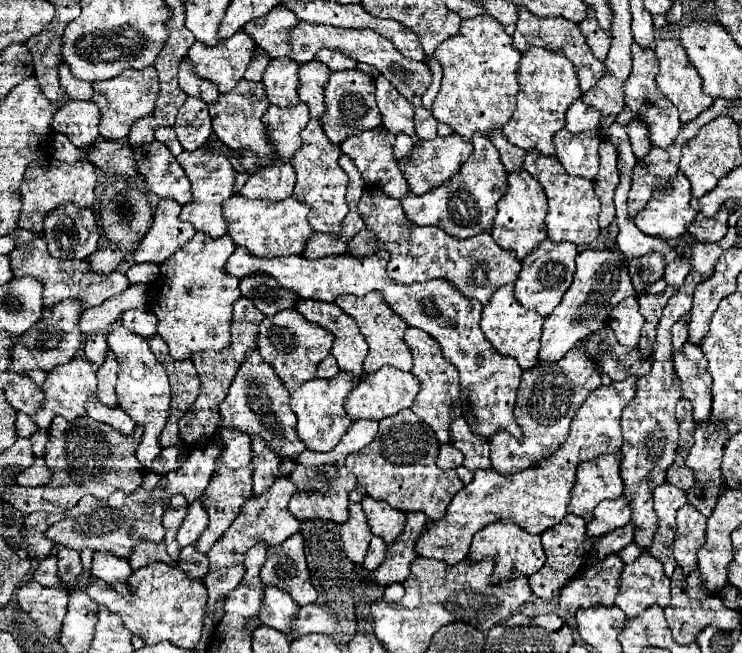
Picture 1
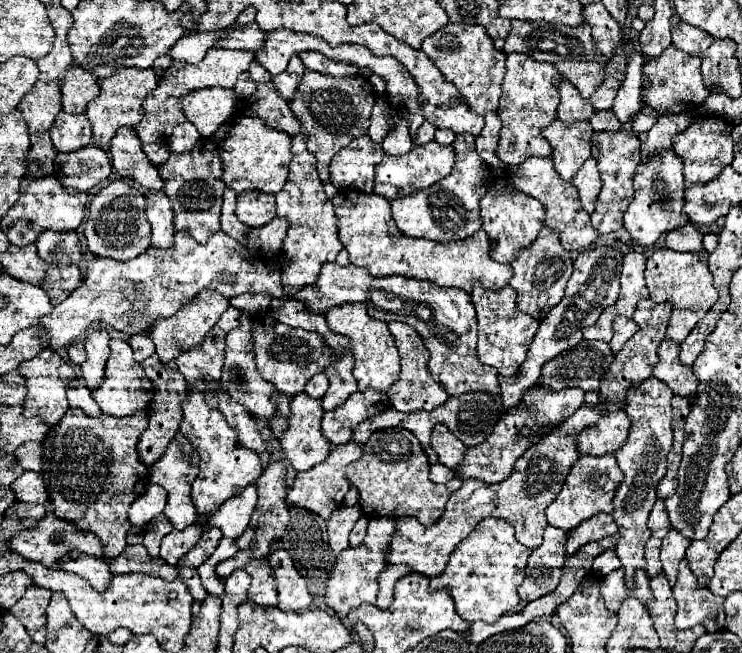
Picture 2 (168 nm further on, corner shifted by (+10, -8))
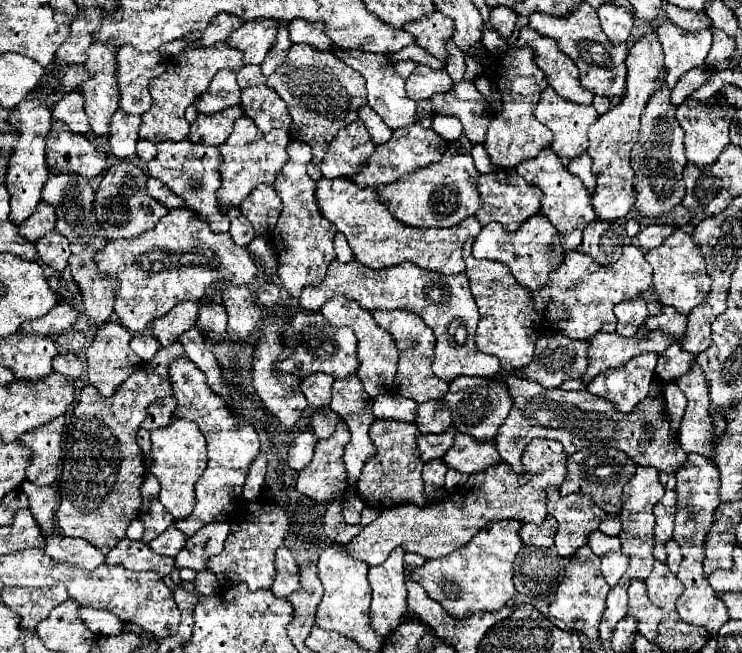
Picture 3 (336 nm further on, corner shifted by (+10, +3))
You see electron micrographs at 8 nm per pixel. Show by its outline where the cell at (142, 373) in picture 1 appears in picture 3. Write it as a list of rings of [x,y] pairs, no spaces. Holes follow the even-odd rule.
[[[106,321],[94,335],[94,341],[90,343],[90,347],[84,349],[84,357],[86,357],[86,367],[88,367],[88,381],[104,395],[110,397],[114,395],[114,391],[118,389],[120,383],[124,383],[134,371],[144,367],[144,361],[140,357],[136,357],[136,353],[130,349],[132,341],[132,333],[128,333],[128,329],[124,329],[124,325],[116,323],[116,321]]]

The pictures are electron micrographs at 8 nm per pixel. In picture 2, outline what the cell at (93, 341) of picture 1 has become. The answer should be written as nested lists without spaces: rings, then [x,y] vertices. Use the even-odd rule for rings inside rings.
[[[80,340],[68,346],[68,358],[70,358],[76,366],[82,366],[82,364],[84,364],[84,360],[86,360],[86,352],[84,352],[84,344],[82,344]]]

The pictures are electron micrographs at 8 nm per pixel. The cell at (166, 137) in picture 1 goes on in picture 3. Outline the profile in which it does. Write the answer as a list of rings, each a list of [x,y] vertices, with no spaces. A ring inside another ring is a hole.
[[[138,139],[138,143],[136,143],[136,155],[140,159],[144,159],[144,161],[150,161],[152,157],[156,157],[156,143]]]

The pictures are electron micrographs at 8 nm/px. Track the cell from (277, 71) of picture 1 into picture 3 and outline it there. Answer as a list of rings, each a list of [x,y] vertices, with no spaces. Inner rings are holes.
[[[266,85],[242,89],[242,109],[258,125],[260,131],[268,133],[270,129],[290,129],[290,113],[286,103],[278,97],[276,91]]]

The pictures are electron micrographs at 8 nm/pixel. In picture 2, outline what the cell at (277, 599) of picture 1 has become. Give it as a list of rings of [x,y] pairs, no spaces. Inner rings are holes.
[[[238,550],[230,560],[224,560],[216,566],[216,574],[222,578],[228,578],[228,574],[232,574],[238,568],[244,568],[252,576],[252,584],[248,588],[248,598],[264,608],[274,608],[278,604],[278,600],[276,600],[278,592],[276,592],[274,580],[270,578],[268,558],[256,560],[248,552]]]

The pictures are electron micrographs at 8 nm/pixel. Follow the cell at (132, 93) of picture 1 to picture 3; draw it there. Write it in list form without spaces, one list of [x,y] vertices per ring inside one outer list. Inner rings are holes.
[[[132,45],[118,49],[118,83],[120,83],[120,109],[132,115],[142,115],[150,109],[150,79],[164,73],[164,57],[160,51],[140,53]]]

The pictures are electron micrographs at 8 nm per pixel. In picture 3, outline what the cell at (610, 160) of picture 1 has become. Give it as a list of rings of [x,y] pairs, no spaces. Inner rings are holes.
[[[582,153],[580,157],[572,159],[572,163],[568,165],[568,171],[584,183],[588,193],[592,193],[596,189],[596,177],[592,175],[592,159],[588,153]]]

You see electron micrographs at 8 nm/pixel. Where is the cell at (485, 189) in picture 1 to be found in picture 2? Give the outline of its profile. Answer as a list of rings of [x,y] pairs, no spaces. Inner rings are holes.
[[[458,134],[452,146],[456,150],[456,164],[450,176],[442,178],[430,188],[420,190],[418,194],[392,200],[392,218],[402,234],[412,238],[450,242],[450,240],[464,240],[466,236],[472,236],[482,228],[480,200],[484,198],[490,186],[492,170],[484,164],[484,160],[480,160],[474,148],[474,136]]]

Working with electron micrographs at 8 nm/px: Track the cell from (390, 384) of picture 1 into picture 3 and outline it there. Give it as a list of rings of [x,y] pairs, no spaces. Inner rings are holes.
[[[318,409],[310,417],[310,423],[308,425],[316,433],[318,439],[326,439],[328,435],[332,435],[332,429],[336,427],[338,421],[340,421],[340,417],[332,409]]]

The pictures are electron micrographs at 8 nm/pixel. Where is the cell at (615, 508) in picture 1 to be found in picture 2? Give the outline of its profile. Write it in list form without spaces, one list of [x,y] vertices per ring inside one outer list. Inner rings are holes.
[[[596,514],[588,520],[584,520],[576,530],[568,532],[568,542],[566,542],[566,552],[574,554],[580,546],[592,542],[592,540],[600,540],[606,536],[612,536],[618,532],[618,526],[614,522],[614,518],[610,514]]]

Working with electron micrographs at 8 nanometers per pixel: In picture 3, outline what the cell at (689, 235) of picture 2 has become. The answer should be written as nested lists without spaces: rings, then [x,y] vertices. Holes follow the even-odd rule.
[[[650,225],[650,227],[646,227],[644,231],[638,233],[638,243],[640,243],[640,247],[644,247],[646,251],[648,251],[648,249],[654,249],[654,247],[662,245],[664,239],[666,239],[672,231],[674,231],[674,227],[670,227],[670,225]]]

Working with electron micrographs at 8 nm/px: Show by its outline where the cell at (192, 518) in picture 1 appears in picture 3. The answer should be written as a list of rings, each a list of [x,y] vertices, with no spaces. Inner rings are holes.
[[[170,527],[166,529],[160,537],[156,537],[156,541],[150,541],[148,547],[158,553],[158,555],[168,555],[168,557],[176,557],[180,553],[180,549],[184,547],[188,537],[184,537],[184,533],[180,533],[178,529]]]

